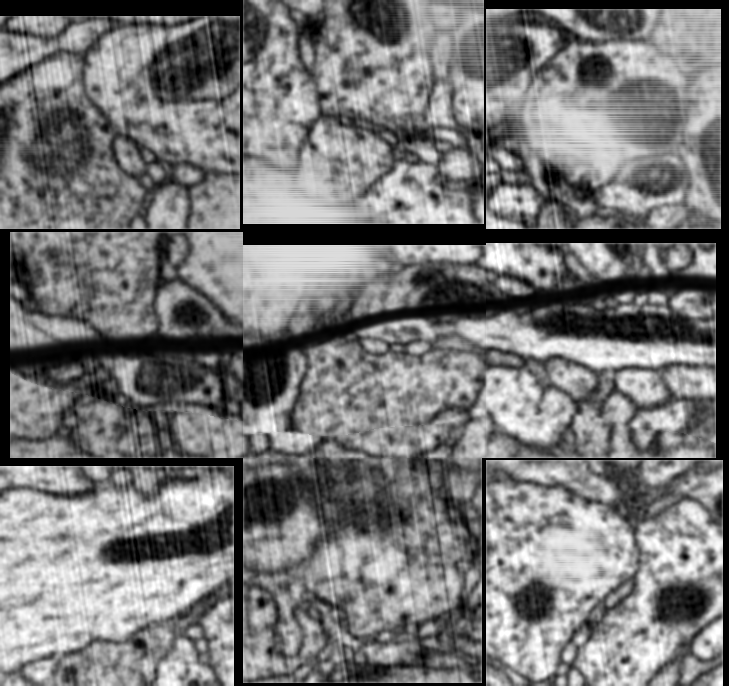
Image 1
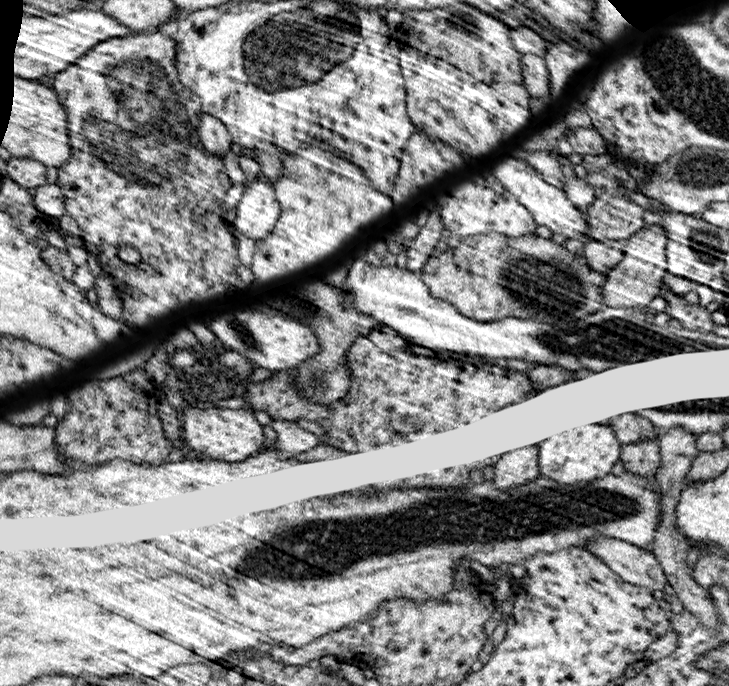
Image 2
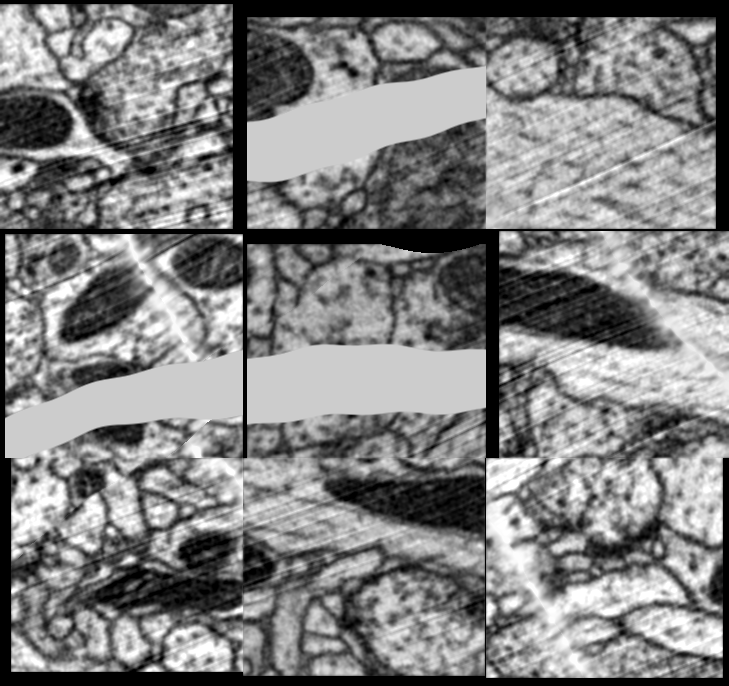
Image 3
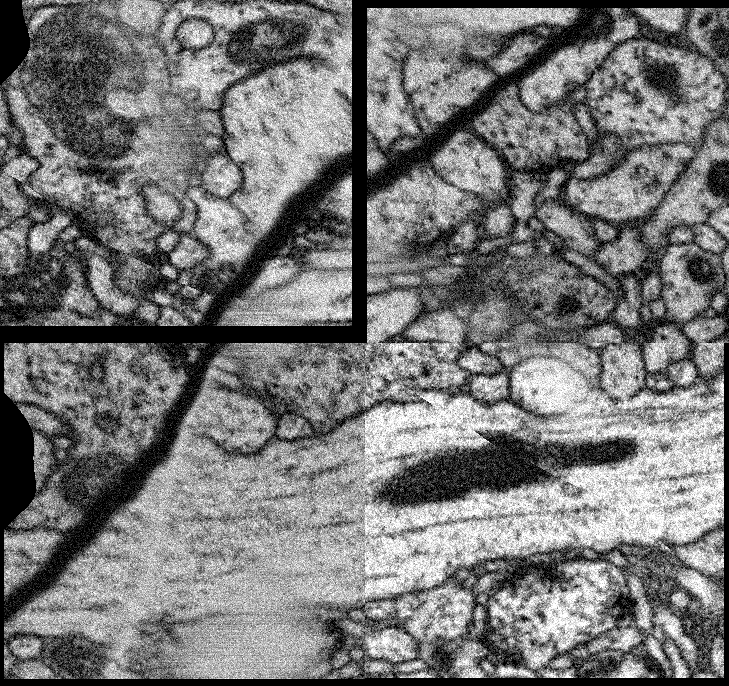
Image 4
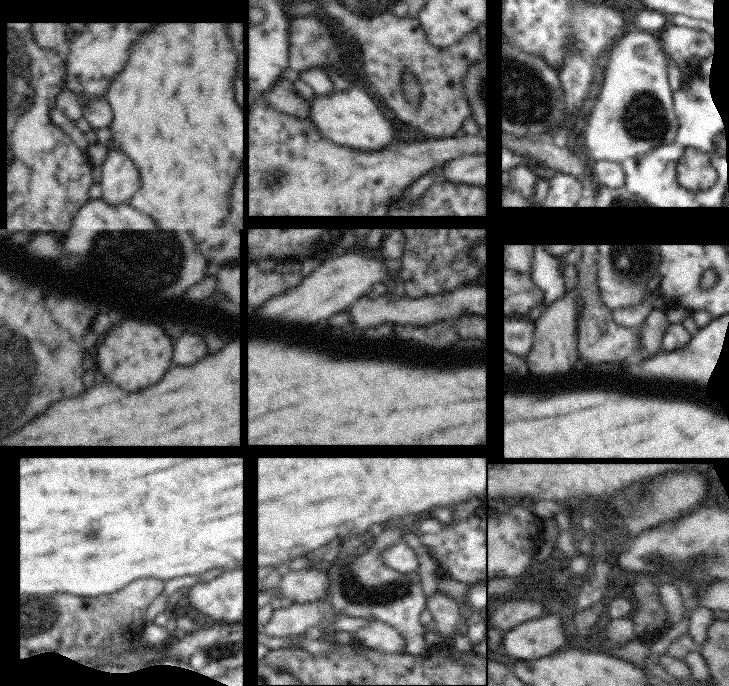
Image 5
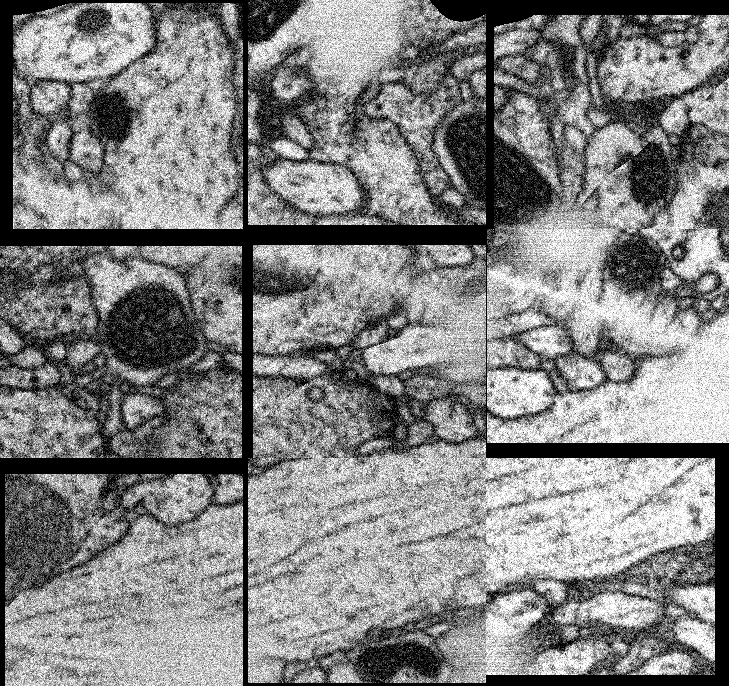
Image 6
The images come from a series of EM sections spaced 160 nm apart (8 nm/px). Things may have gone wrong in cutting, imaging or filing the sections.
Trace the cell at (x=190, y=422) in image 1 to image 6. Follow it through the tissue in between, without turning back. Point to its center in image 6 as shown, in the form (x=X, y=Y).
(x=177, y=494)

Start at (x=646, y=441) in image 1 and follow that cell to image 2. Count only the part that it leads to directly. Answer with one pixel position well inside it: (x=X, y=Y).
(x=709, y=466)

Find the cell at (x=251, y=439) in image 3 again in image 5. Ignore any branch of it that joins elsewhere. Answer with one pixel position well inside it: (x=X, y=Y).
(x=390, y=46)

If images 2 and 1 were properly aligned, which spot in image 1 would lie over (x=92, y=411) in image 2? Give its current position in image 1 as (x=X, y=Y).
(x=93, y=423)

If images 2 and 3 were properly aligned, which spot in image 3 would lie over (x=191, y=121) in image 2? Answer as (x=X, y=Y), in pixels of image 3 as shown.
(x=375, y=196)

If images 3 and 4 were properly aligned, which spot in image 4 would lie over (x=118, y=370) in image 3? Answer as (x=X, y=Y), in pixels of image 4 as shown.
(x=655, y=165)

